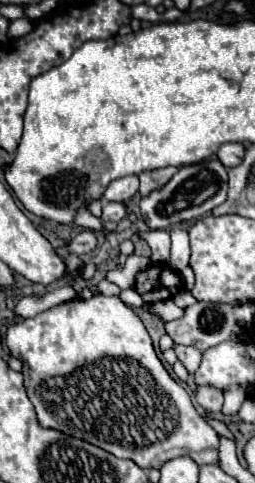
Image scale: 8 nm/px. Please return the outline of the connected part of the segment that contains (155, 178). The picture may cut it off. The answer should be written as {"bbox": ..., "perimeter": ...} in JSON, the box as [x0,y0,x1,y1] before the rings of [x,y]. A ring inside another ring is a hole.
{"bbox":[139,166,177,196],"perimeter":[[[167,166],[167,168],[163,168],[163,170],[151,170],[151,172],[139,174],[139,180],[141,180],[139,194],[141,194],[141,196],[147,196],[151,190],[157,190],[159,186],[165,186],[175,172],[177,172],[175,166]]]}

